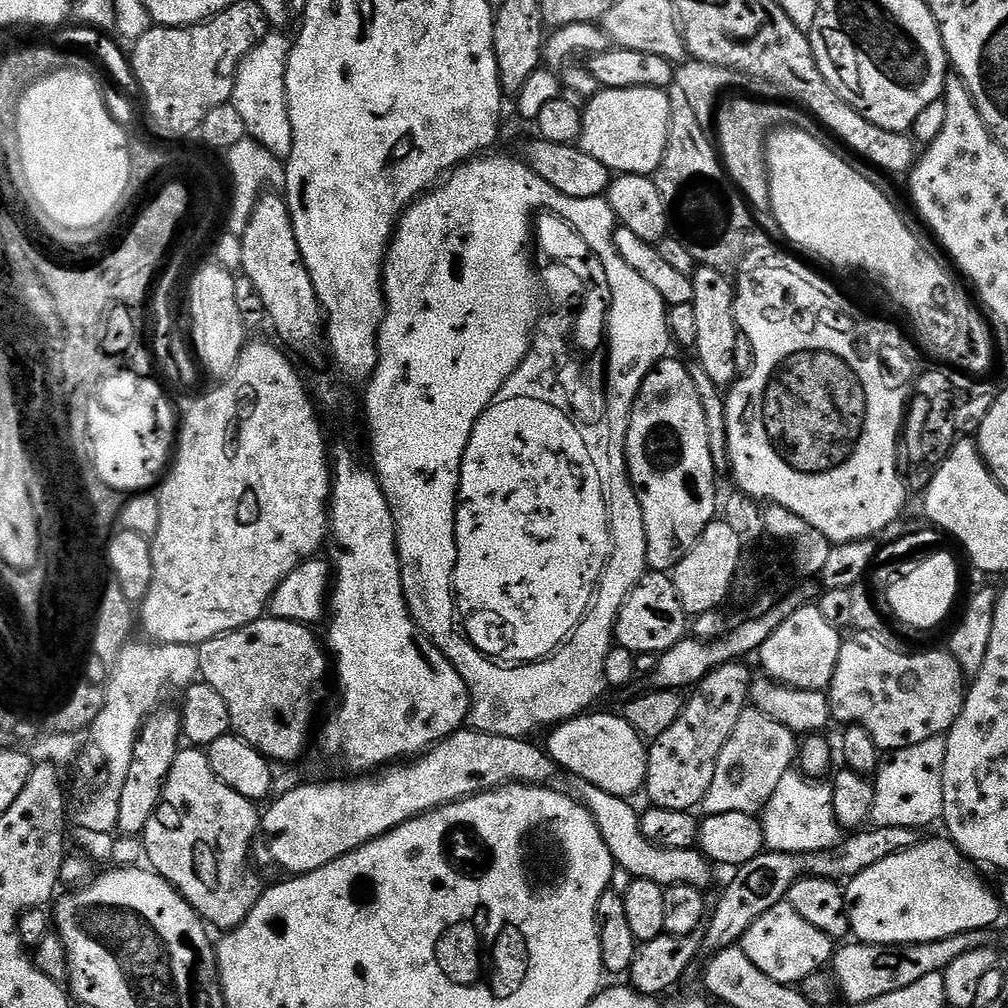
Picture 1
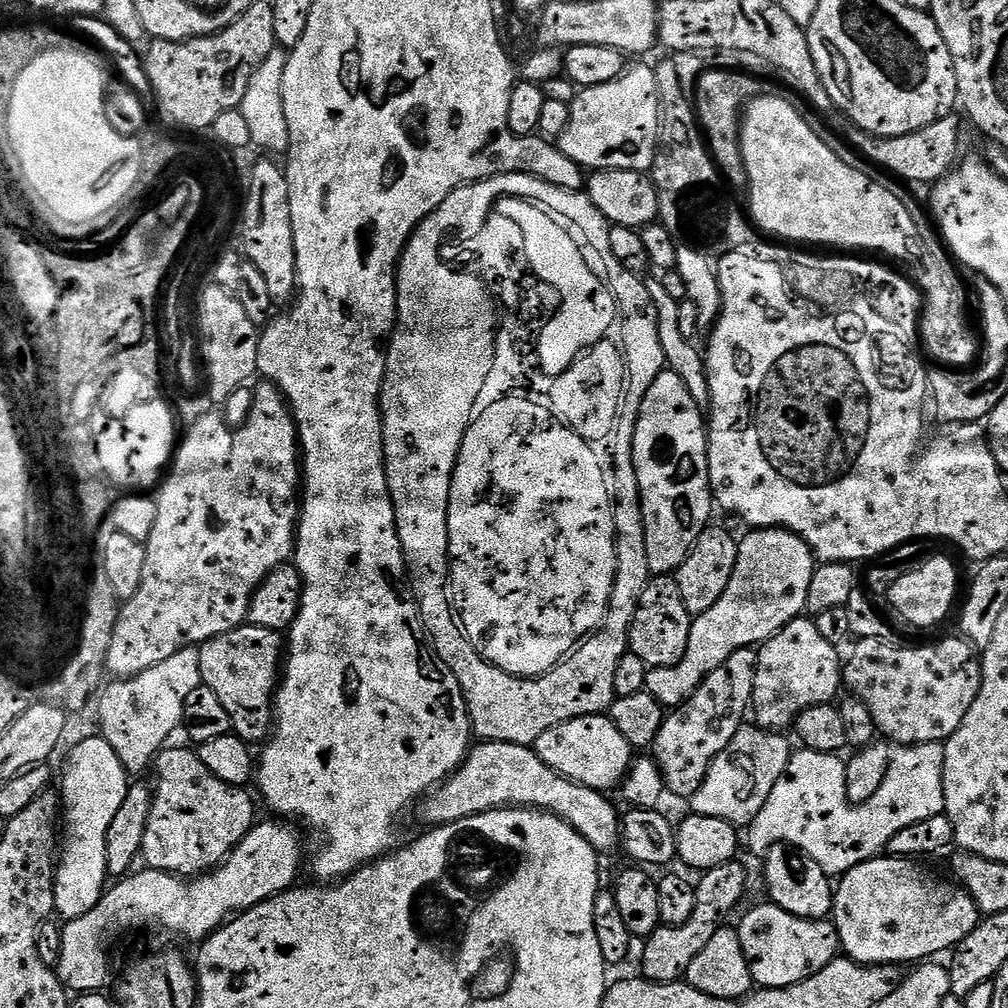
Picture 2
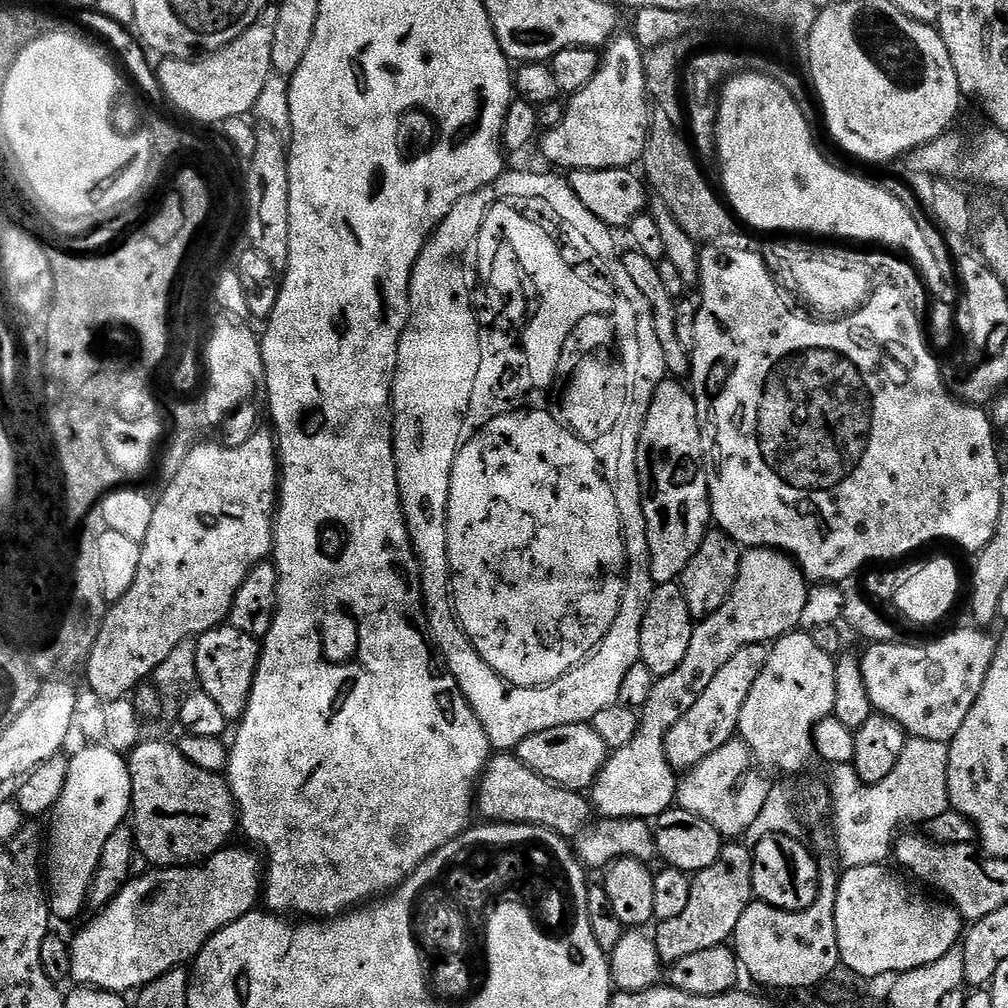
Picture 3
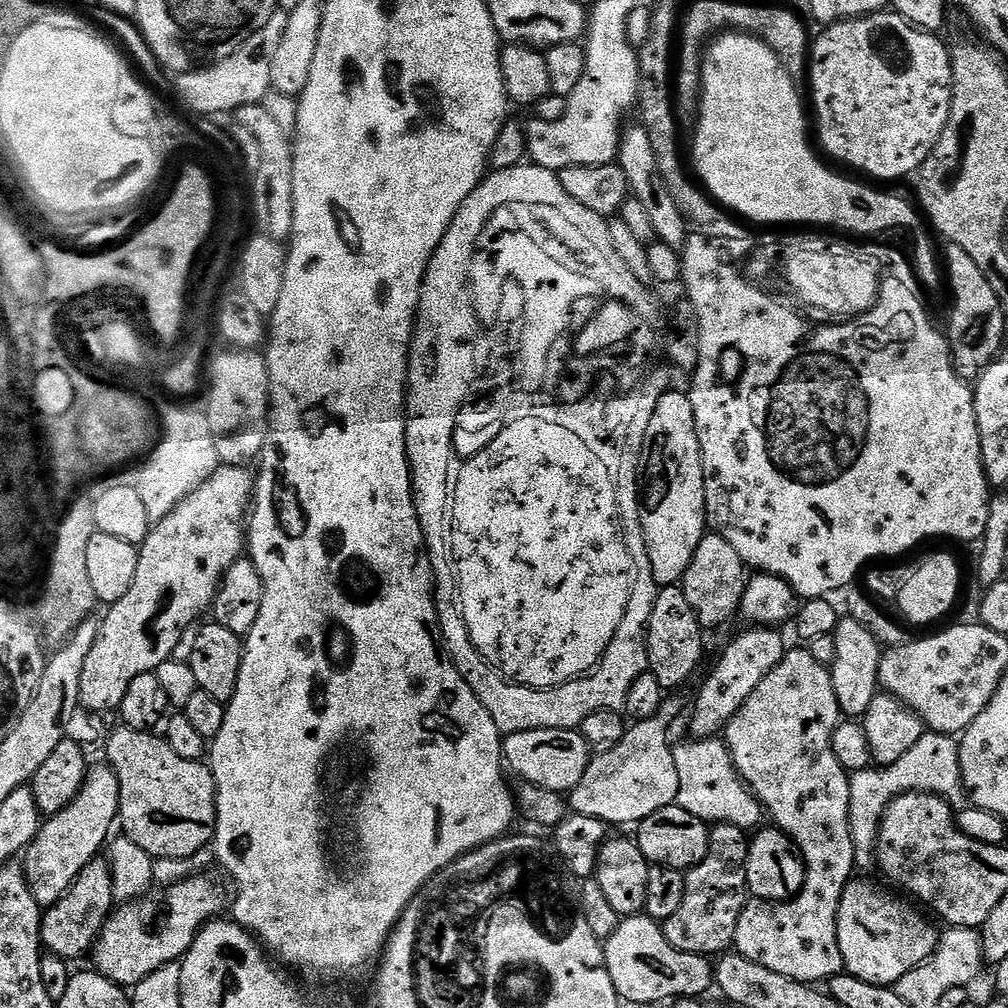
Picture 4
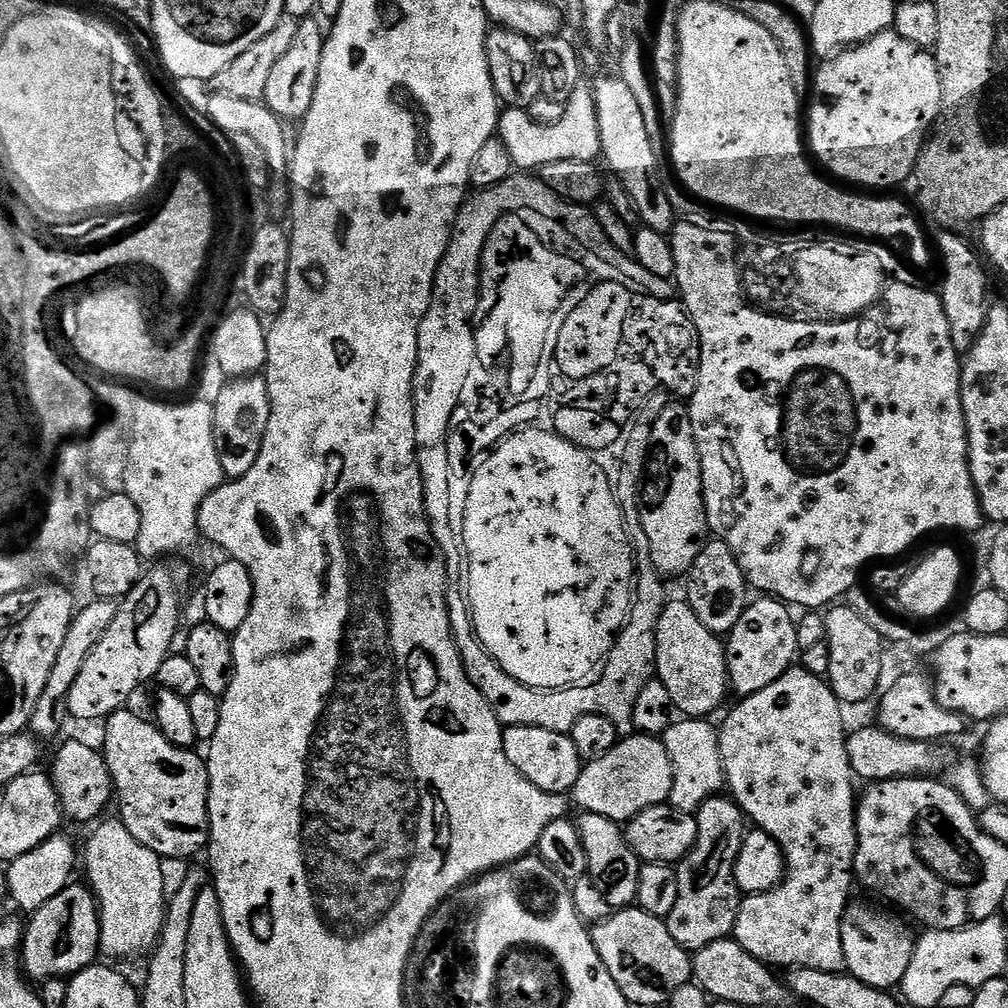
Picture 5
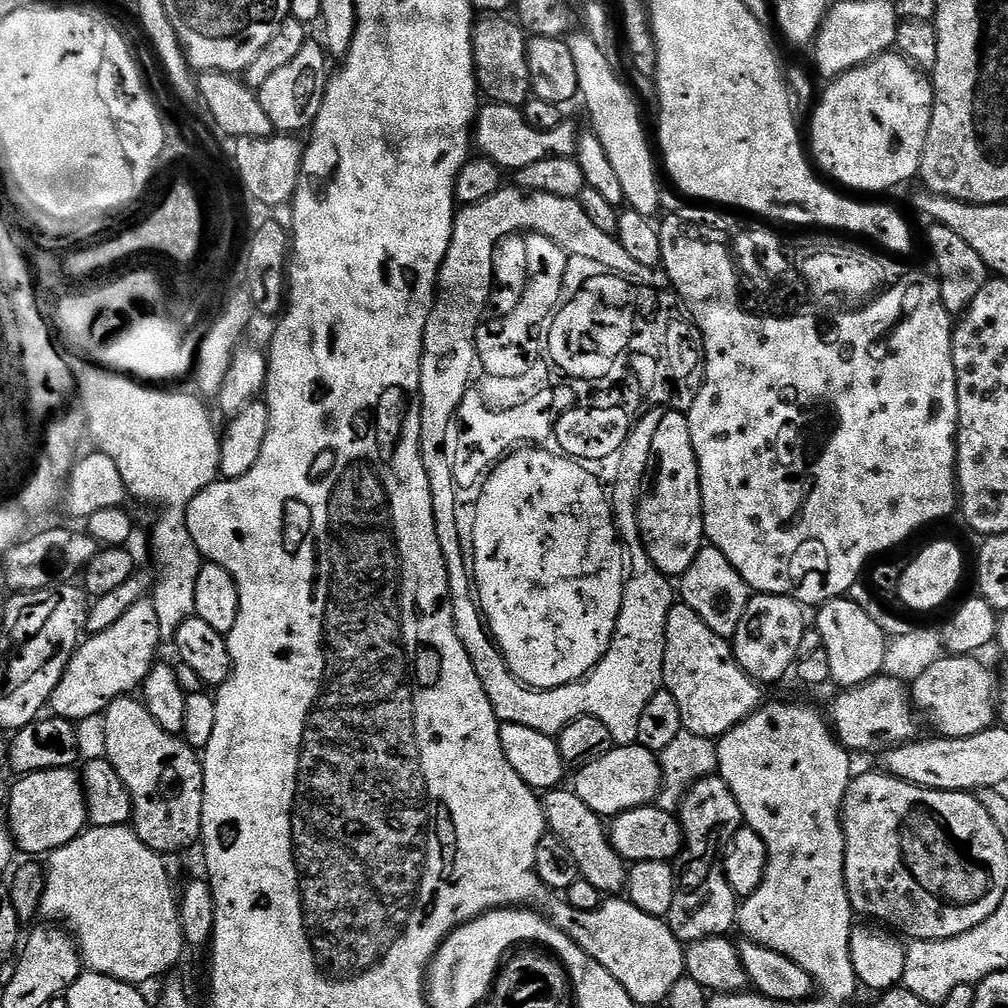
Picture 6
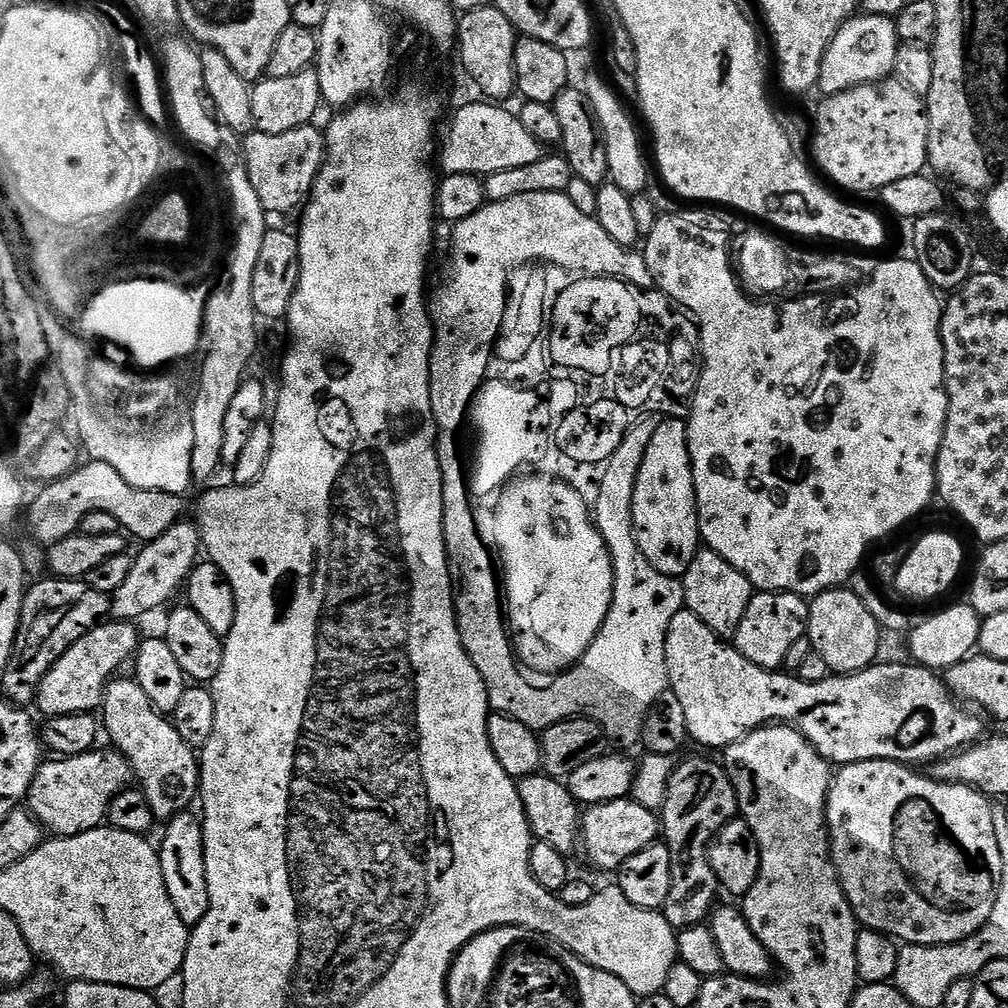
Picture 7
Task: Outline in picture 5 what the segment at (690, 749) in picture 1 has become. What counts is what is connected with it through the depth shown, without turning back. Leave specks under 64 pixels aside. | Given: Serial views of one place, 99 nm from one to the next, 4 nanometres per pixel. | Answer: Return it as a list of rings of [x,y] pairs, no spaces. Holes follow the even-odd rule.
[[[767,594],[753,599],[747,610],[738,618],[732,632],[727,633],[726,647],[724,653],[728,659],[728,682],[733,693],[737,692],[737,697],[753,696],[758,694],[758,690],[766,690],[782,674],[786,674],[789,668],[797,663],[798,653],[801,651],[798,646],[798,630],[796,629],[797,617],[792,616],[793,609],[785,604],[783,600],[777,600]]]

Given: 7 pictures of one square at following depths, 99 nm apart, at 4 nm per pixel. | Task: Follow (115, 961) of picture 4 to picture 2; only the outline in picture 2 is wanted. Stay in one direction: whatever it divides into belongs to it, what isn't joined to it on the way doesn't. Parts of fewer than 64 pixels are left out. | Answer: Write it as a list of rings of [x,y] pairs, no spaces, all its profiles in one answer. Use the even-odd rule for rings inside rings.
[[[268,818],[265,824],[260,824],[261,822],[253,823],[251,830],[246,834],[246,838],[242,838],[242,842],[238,846],[234,846],[234,850],[229,854],[229,856],[224,859],[223,862],[216,865],[214,870],[205,871],[203,874],[197,875],[195,878],[185,878],[183,876],[177,876],[171,872],[159,872],[156,868],[145,867],[144,872],[139,872],[139,870],[133,871],[131,874],[117,879],[116,884],[107,889],[101,897],[97,905],[94,906],[89,913],[82,917],[76,917],[73,920],[67,921],[62,928],[62,958],[58,958],[58,962],[55,966],[55,974],[58,979],[60,979],[61,984],[64,985],[65,989],[72,994],[96,994],[108,984],[108,975],[111,974],[112,968],[108,965],[108,947],[112,944],[112,938],[119,934],[119,932],[124,932],[127,928],[140,928],[145,924],[148,928],[165,928],[168,932],[173,932],[176,936],[185,936],[188,940],[196,940],[195,942],[203,942],[216,931],[217,928],[221,927],[229,918],[235,917],[241,912],[248,911],[249,908],[255,906],[255,904],[261,904],[263,900],[269,900],[271,896],[280,896],[283,892],[288,891],[289,888],[293,887],[297,883],[296,880],[300,876],[300,863],[305,863],[306,860],[306,844],[300,841],[300,836],[295,832],[293,825],[288,822],[281,822],[276,818]]]

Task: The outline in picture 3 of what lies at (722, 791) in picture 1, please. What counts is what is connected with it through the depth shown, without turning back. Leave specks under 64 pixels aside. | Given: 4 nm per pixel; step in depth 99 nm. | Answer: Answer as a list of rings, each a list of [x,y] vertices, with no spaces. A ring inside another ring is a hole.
[[[733,738],[726,742],[726,746],[718,746],[718,750],[710,754],[710,758],[702,758],[698,766],[683,773],[676,789],[676,804],[690,814],[698,814],[698,818],[706,818],[706,822],[710,822],[710,826],[714,826],[714,830],[718,830],[721,837],[743,837],[750,830],[750,826],[754,826],[754,818],[758,818],[762,805],[766,803],[770,784],[769,781],[764,781],[763,774],[765,775],[752,755],[752,749],[747,748],[743,740]]]

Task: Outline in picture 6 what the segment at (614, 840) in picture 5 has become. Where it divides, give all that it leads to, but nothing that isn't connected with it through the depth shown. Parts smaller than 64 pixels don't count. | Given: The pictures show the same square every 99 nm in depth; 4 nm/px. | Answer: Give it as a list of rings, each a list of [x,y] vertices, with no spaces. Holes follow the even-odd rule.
[[[561,786],[545,791],[542,796],[546,828],[570,850],[570,858],[574,858],[579,879],[590,882],[594,890],[602,894],[620,894],[628,887],[629,861],[623,860],[608,840],[608,828],[605,821],[590,806],[586,806],[579,791],[567,792]]]

